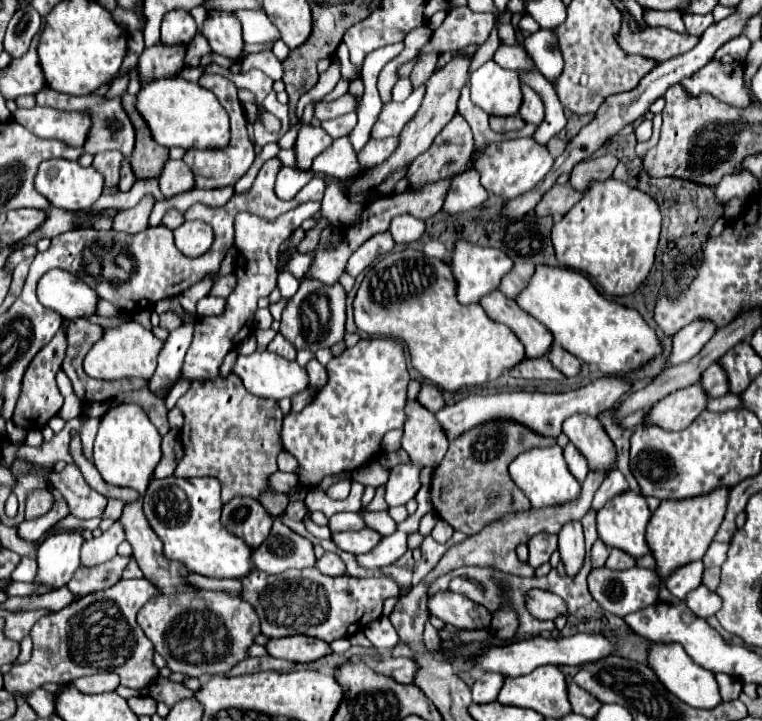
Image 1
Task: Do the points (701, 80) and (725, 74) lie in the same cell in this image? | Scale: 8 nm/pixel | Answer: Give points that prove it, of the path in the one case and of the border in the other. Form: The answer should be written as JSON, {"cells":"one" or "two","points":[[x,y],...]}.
{"cells":"one","points":[[714,84]]}

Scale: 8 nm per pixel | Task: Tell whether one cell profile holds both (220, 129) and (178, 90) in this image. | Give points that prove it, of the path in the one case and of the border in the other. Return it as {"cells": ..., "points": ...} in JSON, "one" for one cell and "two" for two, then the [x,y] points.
{"cells":"one","points":[[208,136]]}

